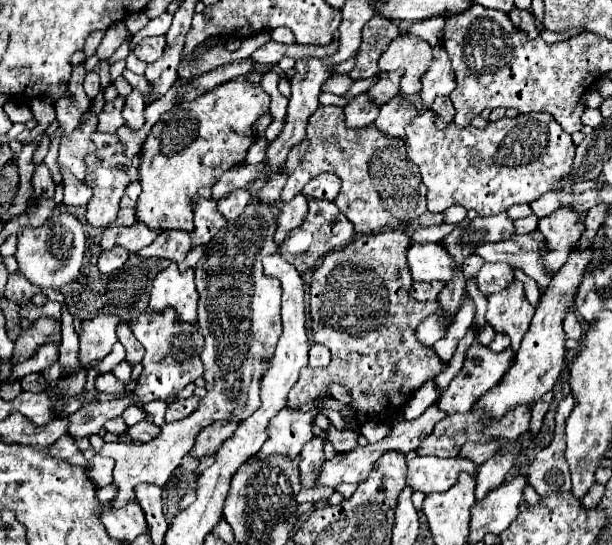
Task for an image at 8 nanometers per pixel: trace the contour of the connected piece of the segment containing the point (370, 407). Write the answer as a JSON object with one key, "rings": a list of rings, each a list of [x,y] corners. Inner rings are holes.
{"rings":[[[401,230],[357,236],[353,242],[349,242],[349,246],[331,250],[325,256],[323,264],[317,266],[311,274],[311,282],[309,282],[311,332],[313,332],[315,342],[319,342],[319,344],[323,344],[331,350],[331,364],[327,368],[305,368],[305,370],[301,370],[299,380],[295,382],[295,386],[291,388],[291,392],[287,396],[287,406],[297,408],[297,406],[305,404],[307,400],[329,394],[327,388],[333,382],[345,386],[349,396],[351,396],[351,402],[347,404],[347,410],[361,424],[357,424],[355,428],[345,426],[343,430],[337,430],[331,424],[325,432],[327,432],[327,440],[333,446],[357,444],[357,440],[361,436],[361,426],[365,422],[379,420],[379,418],[385,418],[385,416],[393,416],[393,412],[395,412],[395,416],[401,414],[403,408],[407,406],[409,396],[417,388],[421,388],[427,380],[435,378],[437,374],[441,374],[449,366],[447,362],[443,362],[437,356],[437,352],[431,346],[421,344],[415,336],[417,326],[425,318],[435,314],[441,308],[441,304],[437,300],[417,302],[409,296],[409,286],[411,286],[413,280],[409,278],[409,266],[405,266],[405,250],[407,248],[409,248],[409,238]]]}

